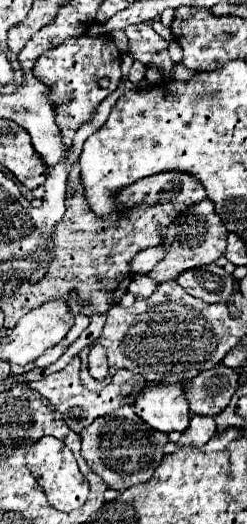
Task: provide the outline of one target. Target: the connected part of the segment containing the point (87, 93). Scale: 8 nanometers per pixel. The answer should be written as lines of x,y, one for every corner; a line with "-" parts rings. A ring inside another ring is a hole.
99,35
95,39
93,37
69,39
69,41
63,41
59,47
45,51
37,59
37,65
33,67
33,75
41,83
49,85
49,89
51,89
55,121
57,121
63,137
73,139
75,131
85,121
91,121
93,113
97,111
97,105
113,89
117,89
117,85
121,81
119,65
121,65
121,53
109,35
-
101,79
109,79
109,81
101,83

